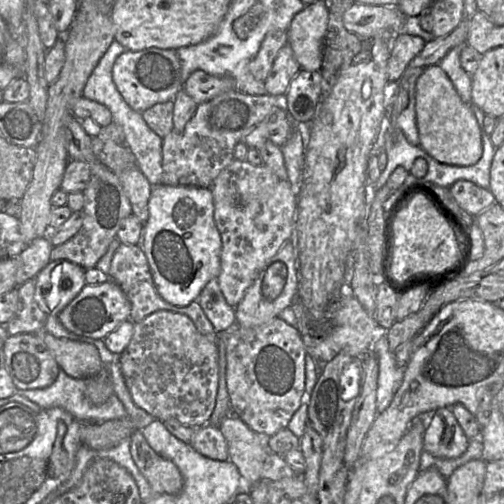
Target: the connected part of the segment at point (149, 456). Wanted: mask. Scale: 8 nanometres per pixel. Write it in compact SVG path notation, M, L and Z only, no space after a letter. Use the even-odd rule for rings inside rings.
M139 429L130 437L130 452L133 461L154 492L169 495L181 492L183 477L178 467L172 461L158 455Z

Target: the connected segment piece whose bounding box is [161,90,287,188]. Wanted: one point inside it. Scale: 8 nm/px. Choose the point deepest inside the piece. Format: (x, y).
(194, 157)

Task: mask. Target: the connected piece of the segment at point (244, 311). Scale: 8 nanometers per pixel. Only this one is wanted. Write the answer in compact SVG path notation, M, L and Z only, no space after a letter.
M285 242L279 251L267 261L244 297L236 306L236 323L242 327L255 327L271 321L285 308L292 305L298 290L298 249Z

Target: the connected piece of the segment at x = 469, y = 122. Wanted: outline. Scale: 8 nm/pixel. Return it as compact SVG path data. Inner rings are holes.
M439 65L427 67L416 82L416 123L420 147L440 163L472 166L483 153L481 130L470 105L464 103Z

